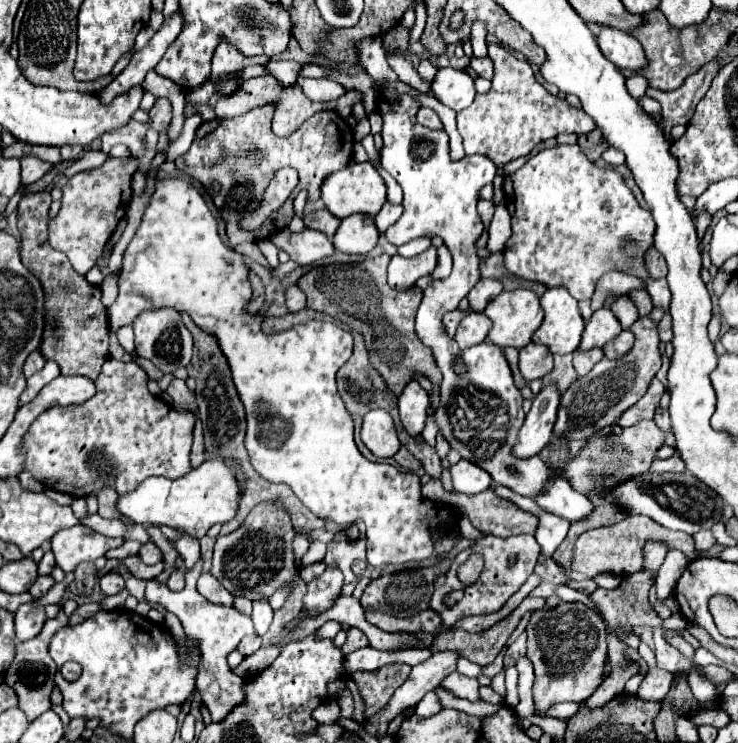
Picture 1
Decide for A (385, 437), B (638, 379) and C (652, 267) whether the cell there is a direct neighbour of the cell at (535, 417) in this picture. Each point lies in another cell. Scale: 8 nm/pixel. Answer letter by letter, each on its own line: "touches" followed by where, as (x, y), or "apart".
A: apart
B: touches (556, 414)
C: apart

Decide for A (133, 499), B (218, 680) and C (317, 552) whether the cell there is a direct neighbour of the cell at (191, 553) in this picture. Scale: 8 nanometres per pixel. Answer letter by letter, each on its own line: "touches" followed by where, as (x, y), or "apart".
A: touches (188, 533)
B: touches (193, 565)
C: apart

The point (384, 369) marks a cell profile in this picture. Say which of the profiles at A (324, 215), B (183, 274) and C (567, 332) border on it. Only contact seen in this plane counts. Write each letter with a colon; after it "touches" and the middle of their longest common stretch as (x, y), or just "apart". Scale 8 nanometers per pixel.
A: apart
B: touches (342, 324)
C: apart

